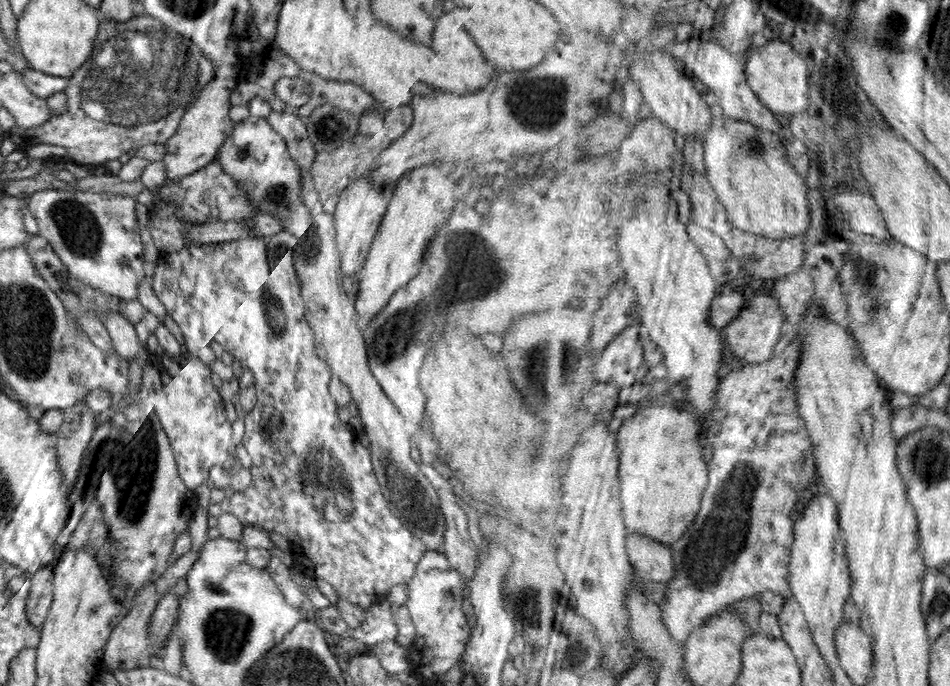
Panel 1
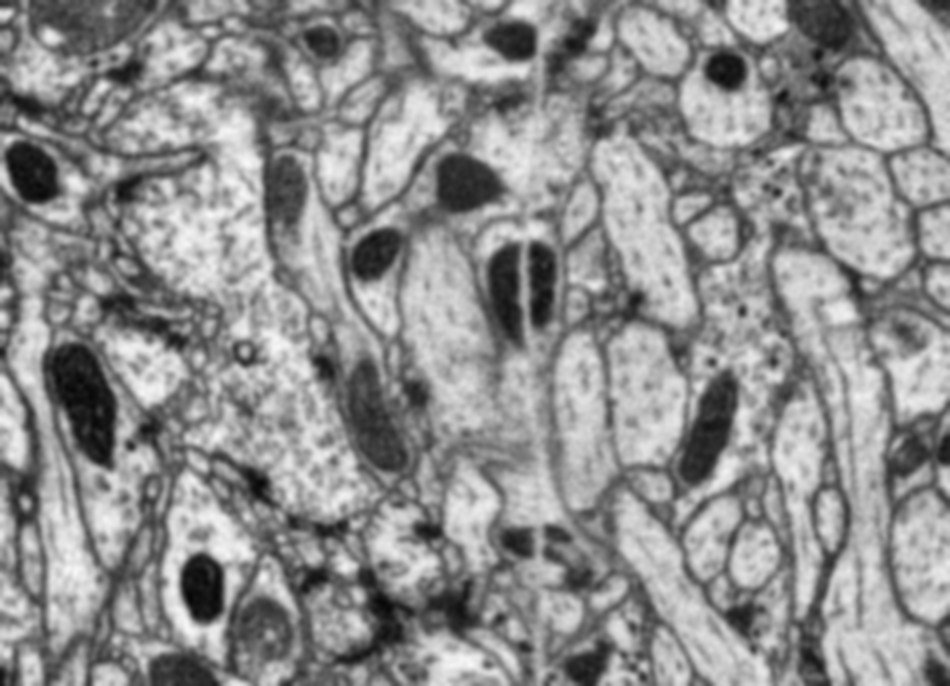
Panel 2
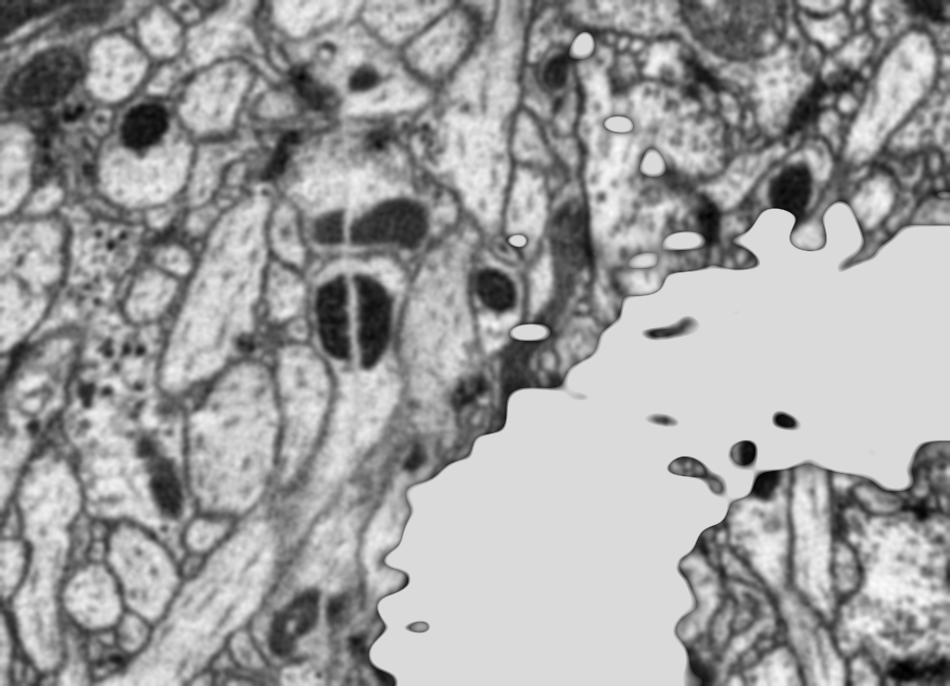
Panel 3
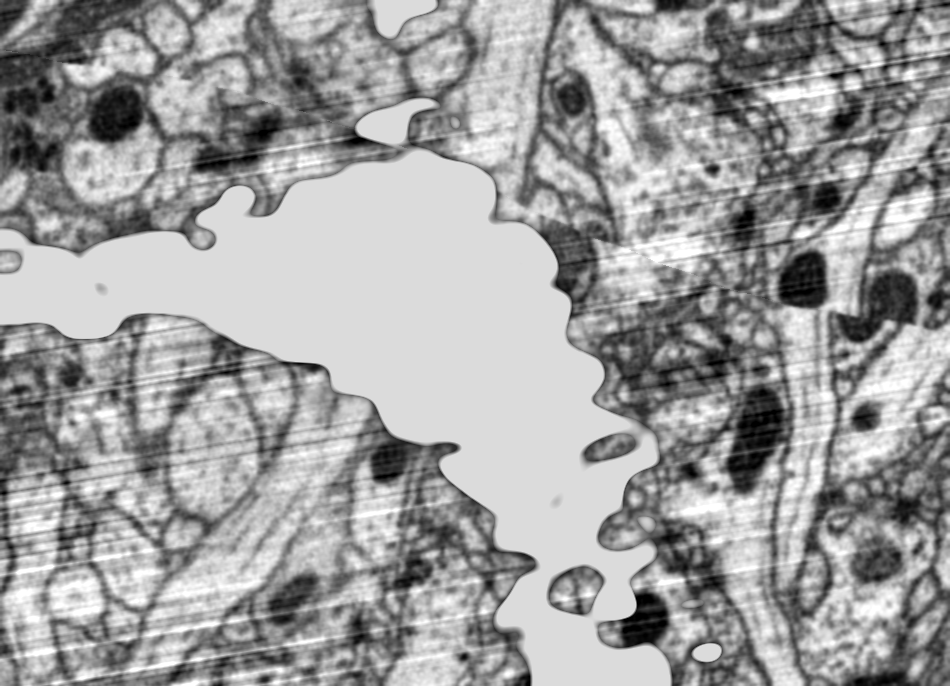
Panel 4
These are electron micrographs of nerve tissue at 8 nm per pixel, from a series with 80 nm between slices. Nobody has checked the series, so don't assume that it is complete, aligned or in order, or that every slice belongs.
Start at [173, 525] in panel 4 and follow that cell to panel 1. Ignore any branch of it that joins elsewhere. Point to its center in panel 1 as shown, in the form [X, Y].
[652, 561]

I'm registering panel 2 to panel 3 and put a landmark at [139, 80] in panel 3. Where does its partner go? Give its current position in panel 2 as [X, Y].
[737, 28]

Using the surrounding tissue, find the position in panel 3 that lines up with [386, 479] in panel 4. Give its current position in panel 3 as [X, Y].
[415, 472]

